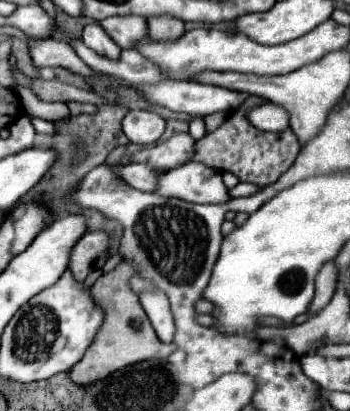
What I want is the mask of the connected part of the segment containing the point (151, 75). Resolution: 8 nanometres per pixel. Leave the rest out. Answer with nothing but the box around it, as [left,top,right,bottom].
[71,39,165,83]

